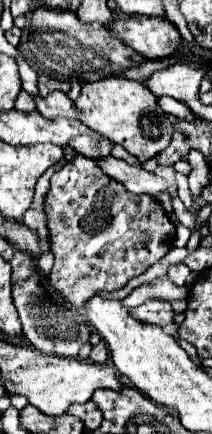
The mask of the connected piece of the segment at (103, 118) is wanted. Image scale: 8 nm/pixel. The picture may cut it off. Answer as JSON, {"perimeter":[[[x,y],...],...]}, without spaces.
{"perimeter":[[[104,78],[92,84],[82,84],[82,94],[74,102],[82,110],[82,122],[94,132],[106,136],[114,144],[124,146],[140,162],[158,156],[172,140],[172,124],[166,112],[158,106],[158,98],[140,82],[128,78]]]}

